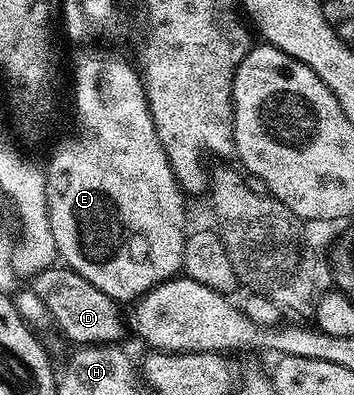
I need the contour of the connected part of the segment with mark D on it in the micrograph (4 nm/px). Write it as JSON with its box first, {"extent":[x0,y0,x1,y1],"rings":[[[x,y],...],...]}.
{"extent":[31,265,126,346],"rings":[[[53,265],[33,276],[31,285],[61,331],[77,346],[116,345],[126,335],[121,304],[91,285],[78,272],[64,265]]]}

